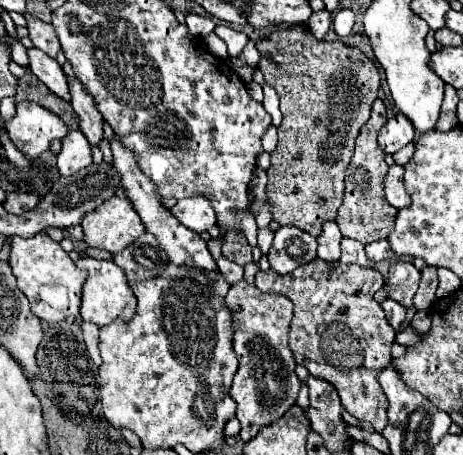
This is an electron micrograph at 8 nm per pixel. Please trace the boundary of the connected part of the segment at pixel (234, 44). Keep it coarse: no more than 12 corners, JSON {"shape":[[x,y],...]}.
{"shape":[[218,24],[214,34],[226,42],[230,58],[242,52],[246,34]]}

